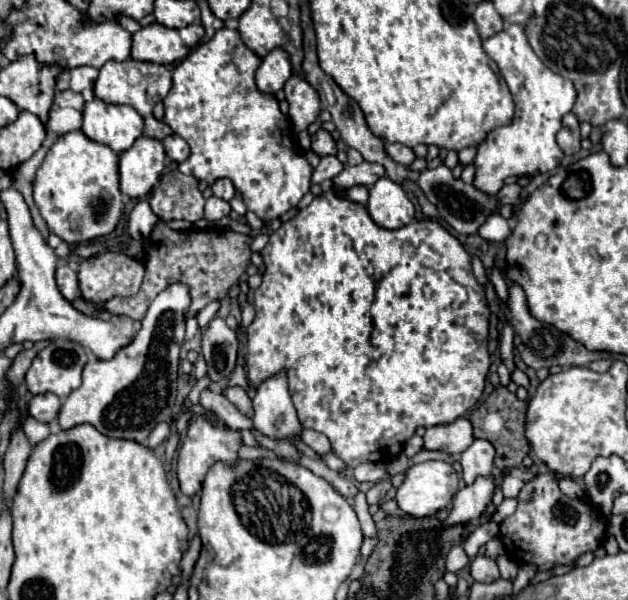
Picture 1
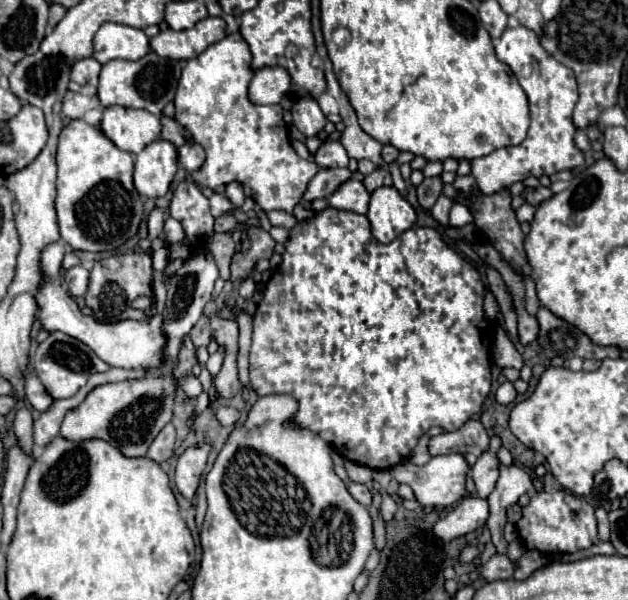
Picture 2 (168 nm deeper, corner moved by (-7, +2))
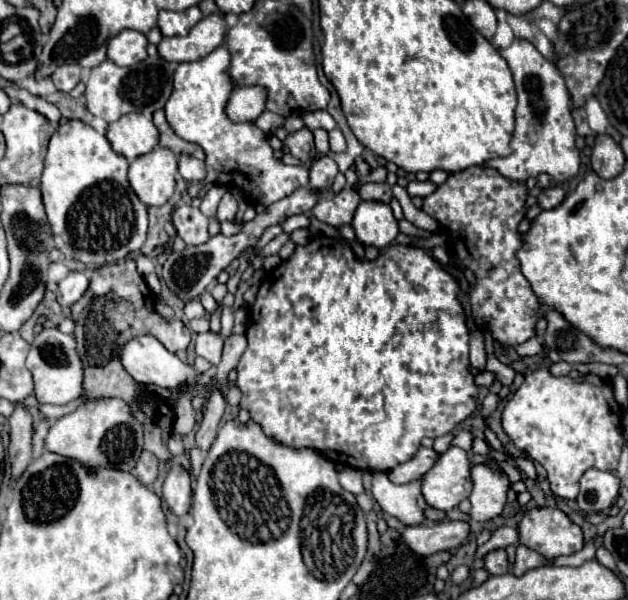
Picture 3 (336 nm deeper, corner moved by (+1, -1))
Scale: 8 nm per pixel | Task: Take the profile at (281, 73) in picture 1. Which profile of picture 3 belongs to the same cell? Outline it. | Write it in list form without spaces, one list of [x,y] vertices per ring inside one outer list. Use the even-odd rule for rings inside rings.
[[[235,86],[225,112],[233,122],[249,122],[257,120],[257,116],[265,110],[267,90],[261,86]]]

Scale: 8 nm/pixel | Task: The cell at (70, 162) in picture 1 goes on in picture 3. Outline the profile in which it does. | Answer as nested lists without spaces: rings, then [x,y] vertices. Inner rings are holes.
[[[67,120],[51,136],[41,176],[41,194],[47,210],[47,220],[53,232],[55,248],[61,250],[67,258],[101,266],[121,260],[129,252],[139,250],[143,246],[147,236],[147,206],[135,196],[133,190],[129,196],[127,166],[127,160],[111,150],[111,144],[105,134],[99,134],[81,120]]]

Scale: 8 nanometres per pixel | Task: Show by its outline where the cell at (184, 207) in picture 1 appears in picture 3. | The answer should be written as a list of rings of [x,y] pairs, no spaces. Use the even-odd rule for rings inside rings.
[[[183,204],[173,210],[173,226],[187,246],[199,246],[209,240],[207,224],[209,218],[199,208]]]

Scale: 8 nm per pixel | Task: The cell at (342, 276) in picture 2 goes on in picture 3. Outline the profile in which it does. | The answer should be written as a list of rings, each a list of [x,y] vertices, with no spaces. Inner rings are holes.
[[[323,238],[317,246],[319,250],[313,252],[311,246],[297,246],[291,258],[287,258],[281,266],[267,274],[267,292],[265,296],[257,296],[255,304],[251,306],[249,326],[245,332],[247,350],[243,352],[237,364],[237,386],[243,394],[241,408],[247,408],[251,418],[263,428],[263,432],[277,442],[291,446],[291,448],[315,448],[323,452],[331,462],[343,464],[357,470],[369,472],[389,472],[395,466],[403,464],[405,460],[413,458],[417,448],[421,446],[421,438],[437,438],[445,436],[455,430],[457,424],[467,420],[477,408],[477,384],[475,376],[471,374],[469,364],[469,328],[465,310],[459,298],[459,282],[453,274],[441,268],[441,264],[429,256],[423,248],[417,246],[403,246],[395,244],[397,248],[397,264],[391,256],[393,248],[381,250],[377,260],[359,260],[353,248],[339,238]]]

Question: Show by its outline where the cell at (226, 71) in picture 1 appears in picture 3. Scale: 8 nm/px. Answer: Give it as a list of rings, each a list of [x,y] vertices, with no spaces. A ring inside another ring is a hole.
[[[225,46],[215,48],[209,56],[183,62],[175,70],[173,94],[165,104],[169,126],[187,142],[199,144],[205,150],[207,176],[189,184],[189,196],[195,198],[201,188],[209,184],[223,184],[239,188],[251,202],[271,206],[273,202],[289,196],[297,188],[309,186],[309,172],[305,166],[287,166],[279,158],[267,140],[267,134],[255,122],[233,122],[225,114],[227,100],[235,88],[231,76],[231,54]]]

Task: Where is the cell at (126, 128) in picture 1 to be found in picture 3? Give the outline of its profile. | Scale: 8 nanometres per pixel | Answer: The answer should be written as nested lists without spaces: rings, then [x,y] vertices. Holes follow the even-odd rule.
[[[131,112],[109,124],[107,140],[117,154],[131,162],[159,144],[159,132],[149,118],[139,112]]]

